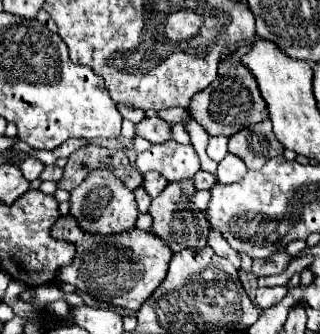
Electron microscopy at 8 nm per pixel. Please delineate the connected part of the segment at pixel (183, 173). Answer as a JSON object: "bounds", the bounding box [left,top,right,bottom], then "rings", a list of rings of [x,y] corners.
{"bounds":[135,142,201,182],"rings":[[[177,142],[151,146],[149,150],[145,150],[137,156],[135,166],[141,174],[145,174],[149,170],[157,170],[169,182],[193,178],[197,174],[197,170],[201,168],[193,146],[177,144]]]}

